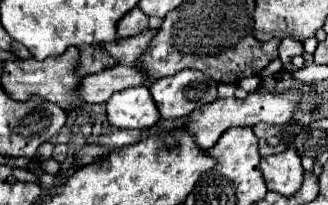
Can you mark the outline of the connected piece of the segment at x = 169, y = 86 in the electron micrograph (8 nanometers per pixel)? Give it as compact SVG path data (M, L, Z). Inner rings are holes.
M184 69L176 75L154 81L150 93L162 119L176 119L212 103L216 99L216 87L218 81L210 79L202 71Z

